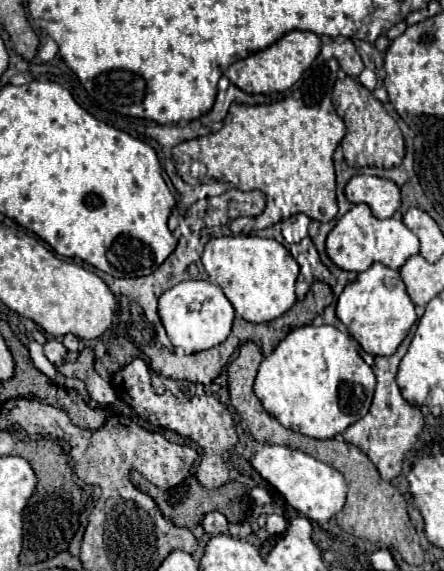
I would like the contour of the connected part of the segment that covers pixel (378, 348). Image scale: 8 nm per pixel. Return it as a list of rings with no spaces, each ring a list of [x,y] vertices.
[[[374,262],[366,272],[360,272],[358,278],[344,288],[336,304],[336,316],[370,356],[392,356],[418,320],[400,272],[380,262]]]

